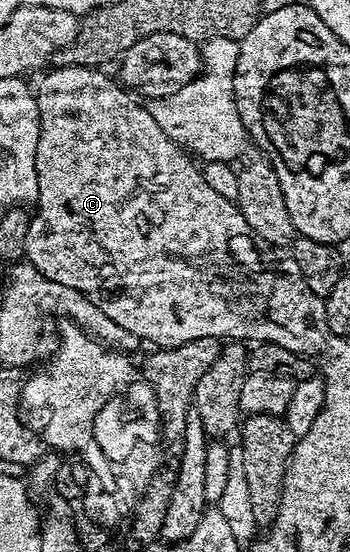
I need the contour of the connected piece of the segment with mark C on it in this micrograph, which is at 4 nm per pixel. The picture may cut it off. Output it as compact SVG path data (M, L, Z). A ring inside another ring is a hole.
M61 66L49 69L49 74L40 82L40 90L35 91L38 112L40 113L40 135L38 136L38 152L36 153L36 214L28 219L28 231L24 241L24 258L46 280L54 280L58 284L66 284L68 288L81 290L90 301L110 320L114 320L124 329L125 335L145 338L156 348L181 346L190 344L190 340L203 338L219 338L221 340L243 340L248 344L273 342L290 352L301 356L323 355L328 349L334 335L330 332L330 324L326 324L326 308L324 299L318 297L306 284L302 272L298 269L298 260L294 260L291 249L274 246L269 247L252 233L250 224L242 216L240 207L231 197L228 198L220 190L215 190L204 179L204 174L195 166L193 155L178 145L162 127L158 120L150 116L147 105L143 101L135 102L133 95L115 77L107 78L103 69L95 66ZM272 253L272 278L260 278L264 274L264 257Z

